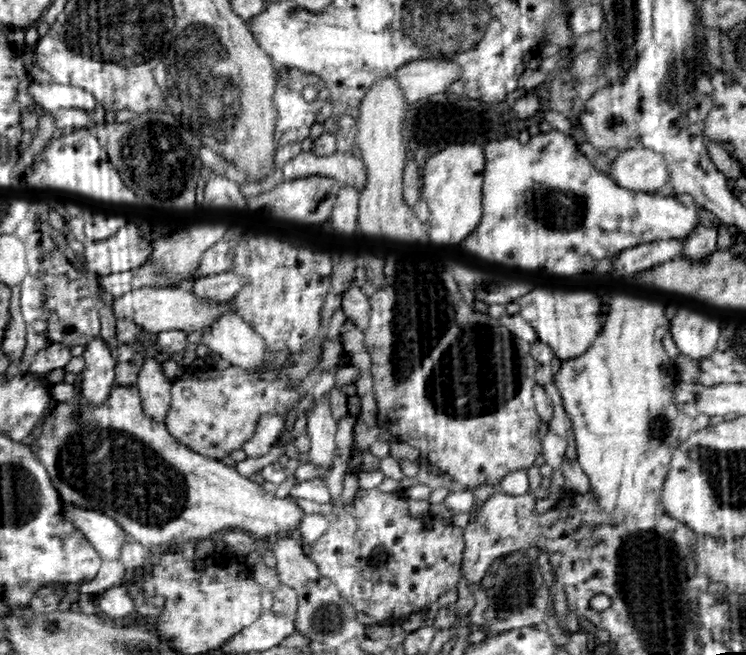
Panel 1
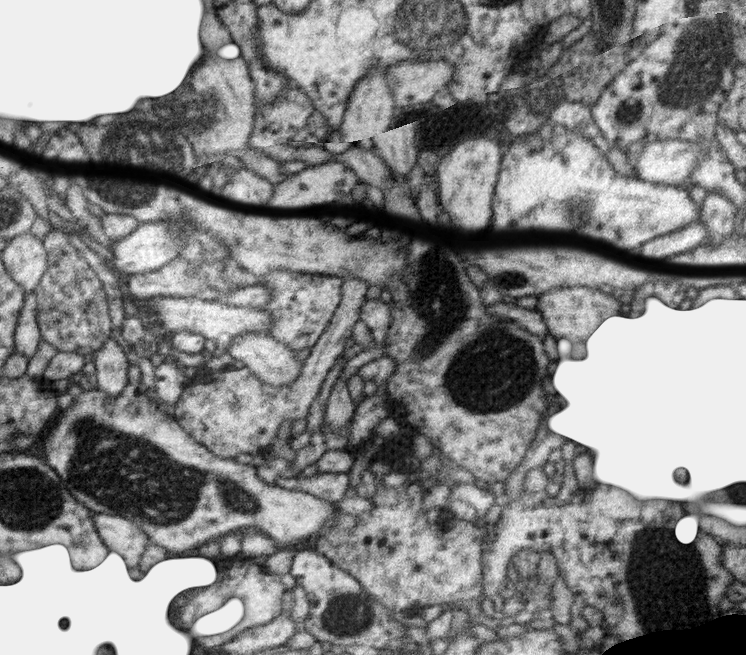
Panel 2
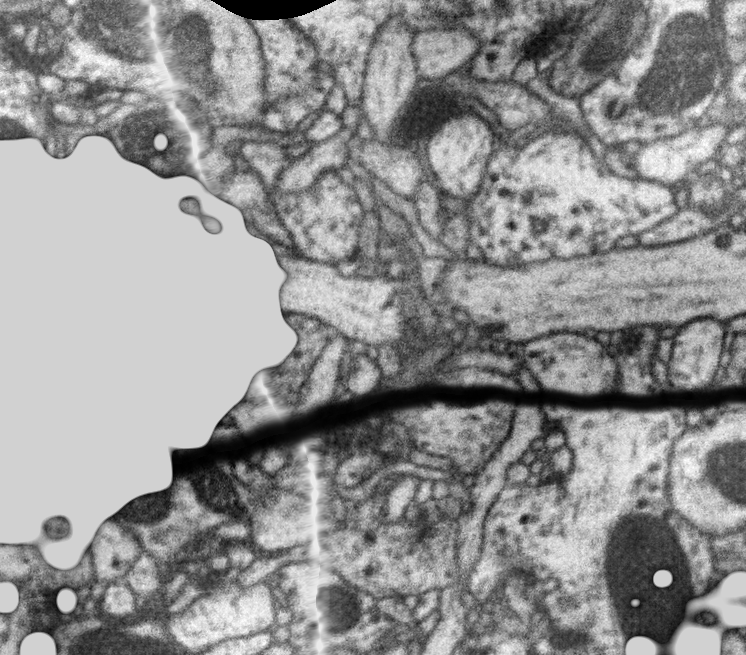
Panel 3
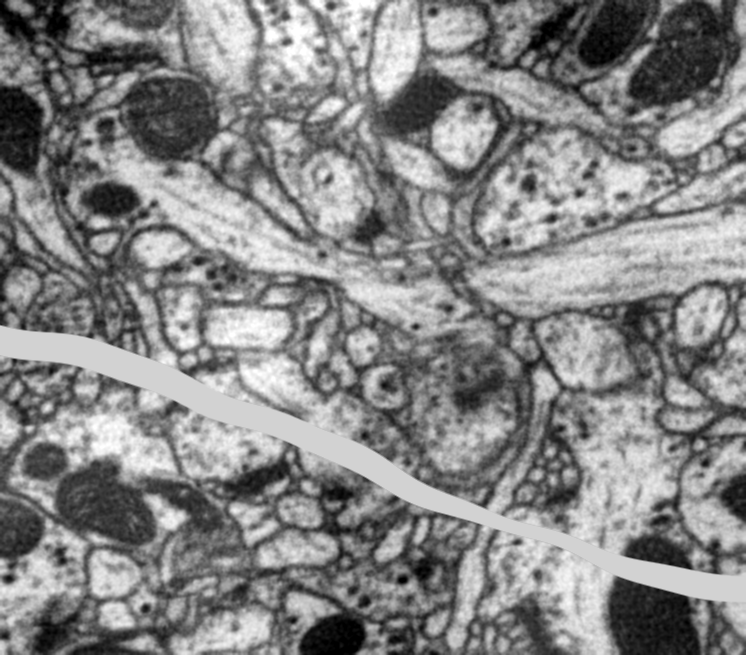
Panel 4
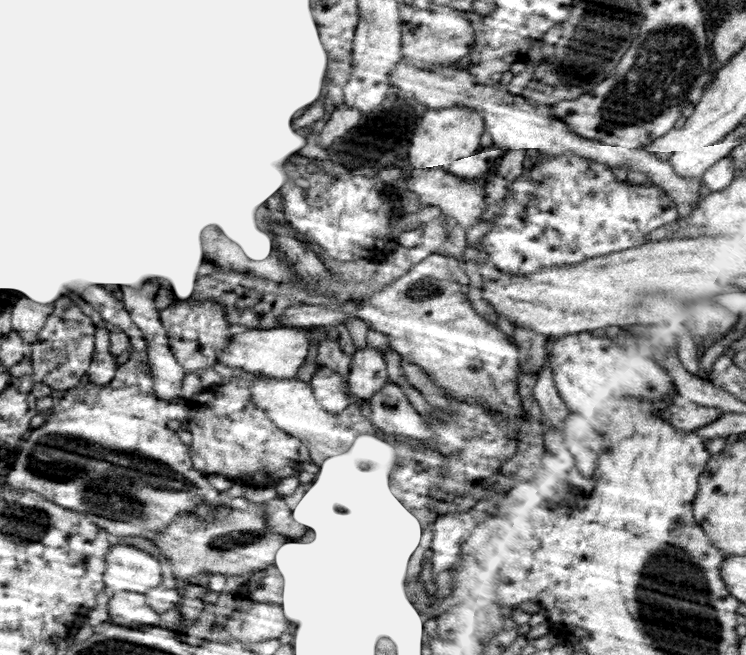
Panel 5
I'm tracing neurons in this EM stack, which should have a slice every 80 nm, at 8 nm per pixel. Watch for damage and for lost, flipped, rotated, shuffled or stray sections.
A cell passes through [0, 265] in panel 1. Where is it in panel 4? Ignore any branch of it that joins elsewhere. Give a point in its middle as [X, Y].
[22, 284]

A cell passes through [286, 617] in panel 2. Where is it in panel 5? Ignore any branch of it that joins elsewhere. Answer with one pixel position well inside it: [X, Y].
[225, 654]

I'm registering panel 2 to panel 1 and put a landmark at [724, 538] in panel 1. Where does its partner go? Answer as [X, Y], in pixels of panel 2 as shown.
[738, 540]

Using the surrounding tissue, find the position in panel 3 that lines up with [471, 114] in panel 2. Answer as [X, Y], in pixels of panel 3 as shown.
[460, 100]

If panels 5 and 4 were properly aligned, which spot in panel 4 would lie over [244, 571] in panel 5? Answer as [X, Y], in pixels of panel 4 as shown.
[230, 579]

